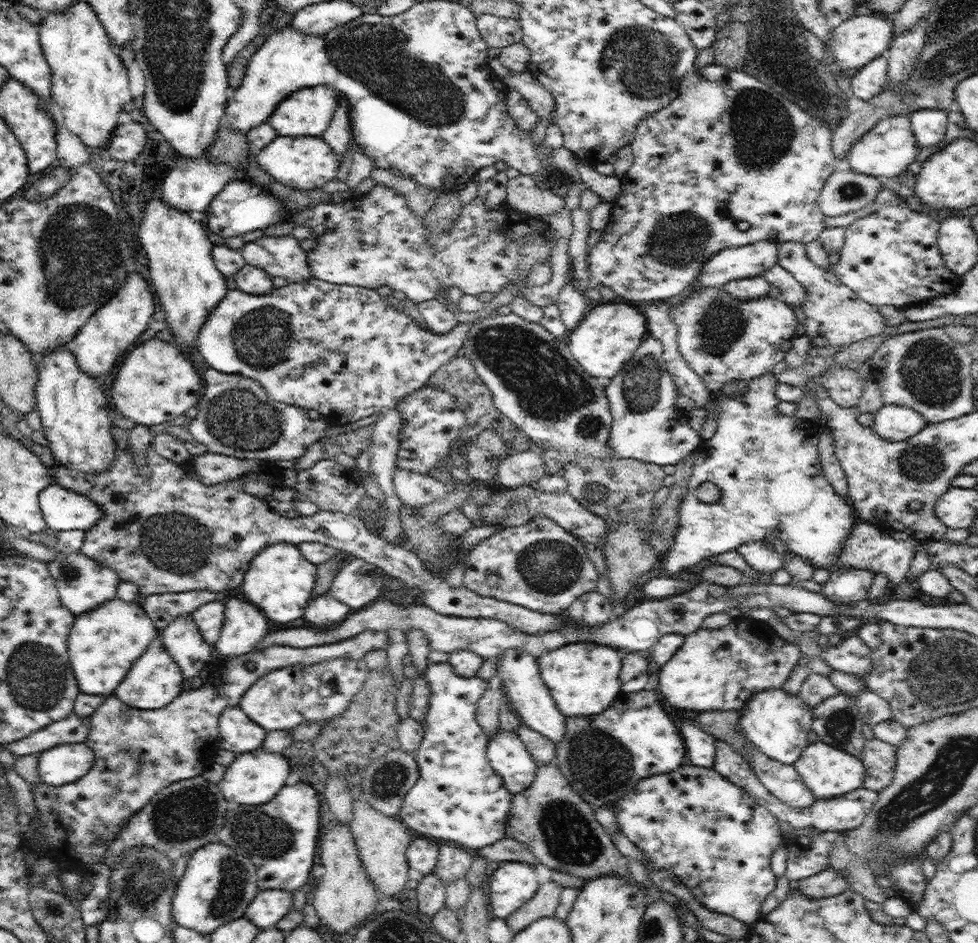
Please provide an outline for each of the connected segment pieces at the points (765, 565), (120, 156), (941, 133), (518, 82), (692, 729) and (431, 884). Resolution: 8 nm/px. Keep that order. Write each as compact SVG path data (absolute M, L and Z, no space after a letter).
M762 540L747 542L741 544L736 550L745 558L750 567L759 574L770 575L775 573L780 568L785 566L785 562L789 562L791 556L796 556L796 553L786 551L785 553L777 553L774 550L769 550L764 547Z
M139 122L118 124L102 151L106 151L116 160L134 160L144 150L146 139L147 130Z
M918 109L911 113L911 127L919 146L938 144L947 133L948 111Z
M528 70L524 72L511 71L502 80L509 90L516 90L528 102L530 108L536 111L539 118L552 121L555 101L552 94L542 86Z
M685 718L680 724L686 749L686 761L704 768L712 767L715 761L715 736L706 732L693 718Z
M434 872L420 880L417 886L418 910L434 918L445 907L447 884Z

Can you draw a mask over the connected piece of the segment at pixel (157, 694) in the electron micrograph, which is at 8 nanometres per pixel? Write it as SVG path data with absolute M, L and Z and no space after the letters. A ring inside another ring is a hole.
M160 634L150 643L146 652L134 662L126 678L116 688L116 696L124 704L142 710L156 710L168 706L182 692L184 677L177 662L168 654L162 644Z

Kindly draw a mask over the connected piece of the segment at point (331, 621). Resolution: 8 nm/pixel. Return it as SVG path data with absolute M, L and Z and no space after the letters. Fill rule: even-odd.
M325 592L306 606L304 620L308 620L313 627L328 629L341 624L351 611L352 609L347 604Z

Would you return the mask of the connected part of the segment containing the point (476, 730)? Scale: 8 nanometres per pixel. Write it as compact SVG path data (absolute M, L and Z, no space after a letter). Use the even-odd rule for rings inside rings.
M430 662L424 676L431 697L427 715L421 723L424 736L415 754L420 778L406 793L398 818L420 837L454 842L474 850L491 846L505 838L512 794L488 762L487 746L490 738L475 717L478 701L488 687L488 681L479 677L464 678L455 673L450 663Z

